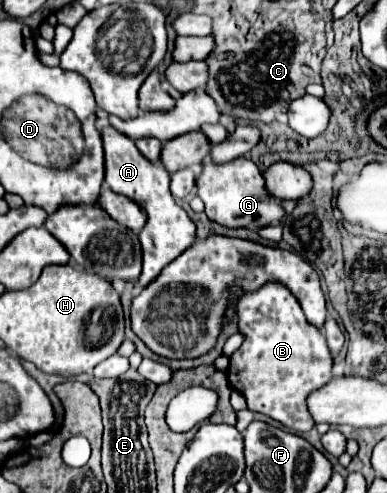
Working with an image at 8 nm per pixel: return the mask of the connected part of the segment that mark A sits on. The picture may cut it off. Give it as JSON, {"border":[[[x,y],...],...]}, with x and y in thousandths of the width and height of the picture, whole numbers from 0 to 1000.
{"border":[[[274,254],[264,258],[264,290],[269,290],[269,323],[274,323],[274,375],[315,391],[336,404],[346,404],[382,436],[377,456],[362,469],[362,493],[367,493],[367,517],[372,517],[372,542],[367,558],[351,574],[351,586],[372,586],[377,574],[393,574],[419,546],[455,525],[470,509],[481,509],[506,489],[506,460],[481,436],[470,420],[460,420],[439,391],[439,355],[413,331],[382,327],[346,294],[346,286],[315,270],[305,270],[295,258]]]}

